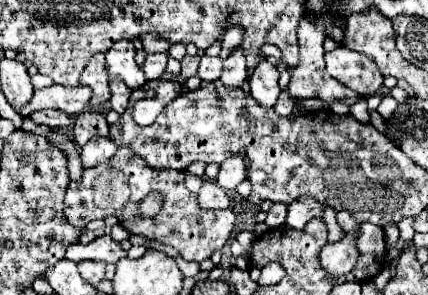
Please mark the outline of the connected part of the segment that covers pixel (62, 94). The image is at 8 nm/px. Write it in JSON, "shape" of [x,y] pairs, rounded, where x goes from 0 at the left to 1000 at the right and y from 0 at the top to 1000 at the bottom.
{"shape":[[[121,288],[112,302],[79,302],[75,336],[42,369],[51,397],[75,390],[79,376],[98,369],[140,369],[154,376],[159,390],[182,390],[192,369],[206,363],[206,336],[215,329],[215,308],[206,295],[145,295],[145,288]]]}

